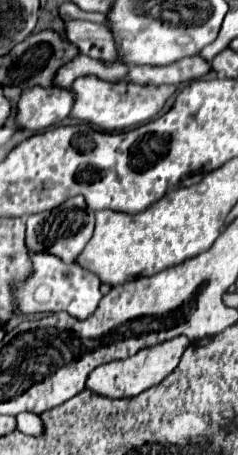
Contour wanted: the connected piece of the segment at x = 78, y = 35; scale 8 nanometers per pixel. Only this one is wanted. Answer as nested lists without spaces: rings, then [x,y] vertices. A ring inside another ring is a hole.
[[[72,19],[64,23],[64,31],[70,43],[76,45],[82,55],[114,61],[114,39],[110,39],[110,31],[106,31],[106,25]]]

